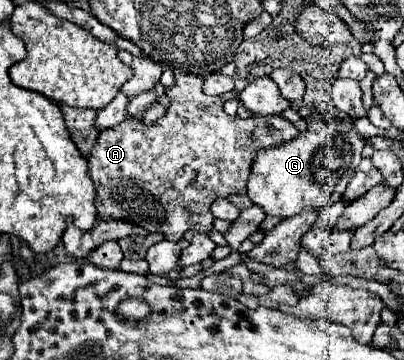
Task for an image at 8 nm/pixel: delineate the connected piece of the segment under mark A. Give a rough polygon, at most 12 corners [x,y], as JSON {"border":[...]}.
{"border":[[178,72],[158,124],[88,158],[98,220],[178,242],[244,195],[256,152],[300,134],[228,116]]}

